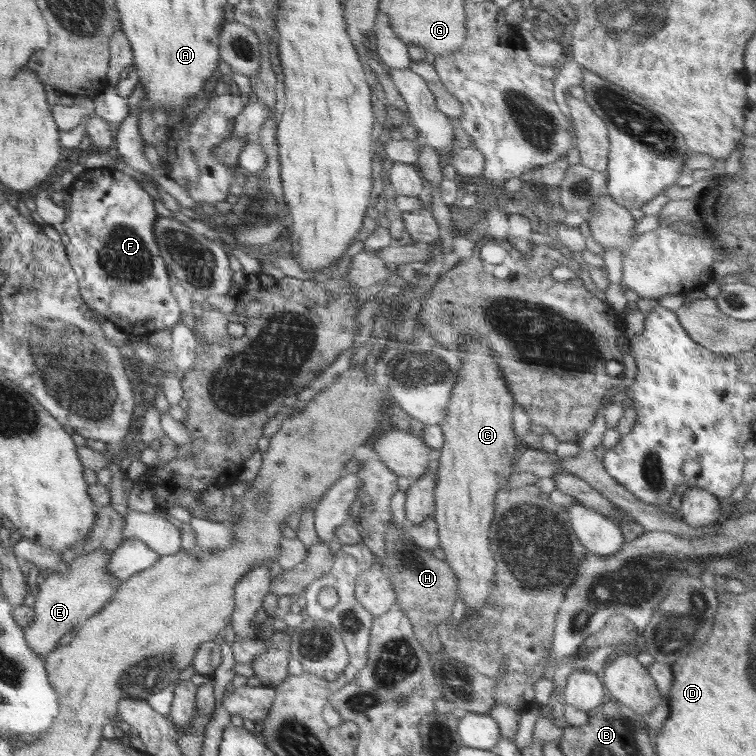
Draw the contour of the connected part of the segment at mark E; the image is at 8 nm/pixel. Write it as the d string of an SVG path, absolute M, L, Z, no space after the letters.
M100 547L86 555L69 558L69 566L61 574L46 573L45 580L36 587L35 620L24 627L30 649L42 657L48 656L49 651L58 648L58 640L64 634L77 629L112 600L122 583L109 576L110 554L112 551Z

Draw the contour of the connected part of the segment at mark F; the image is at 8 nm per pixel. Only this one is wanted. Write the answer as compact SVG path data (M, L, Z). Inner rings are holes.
M106 167L85 170L65 189L65 194L70 213L59 228L65 238L68 262L77 276L79 293L86 306L113 322L129 337L144 338L145 335L176 325L181 320L182 312L171 293L172 279L154 239L154 222L158 213L150 193L134 177L114 167Z

